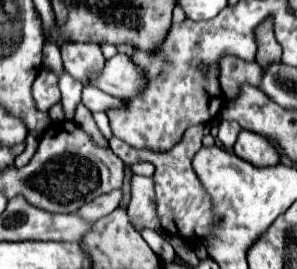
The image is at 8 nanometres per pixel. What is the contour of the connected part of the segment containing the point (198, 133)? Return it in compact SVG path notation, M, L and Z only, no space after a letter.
M199 124L199 126L191 126L187 128L187 132L183 134L181 142L167 150L167 152L151 152L151 150L137 150L131 148L129 144L121 142L119 138L111 138L109 146L111 150L125 162L137 162L137 160L149 160L155 164L155 173L153 180L155 184L155 194L157 194L157 214L161 218L161 226L165 228L165 232L169 230L169 234L175 234L179 238L185 238L189 242L195 242L197 238L205 238L211 234L213 228L213 212L211 212L211 200L207 196L207 192L203 190L201 182L197 180L193 168L191 168L191 160L195 156L195 152L199 152L201 148L201 138L209 134L209 126L207 124Z

